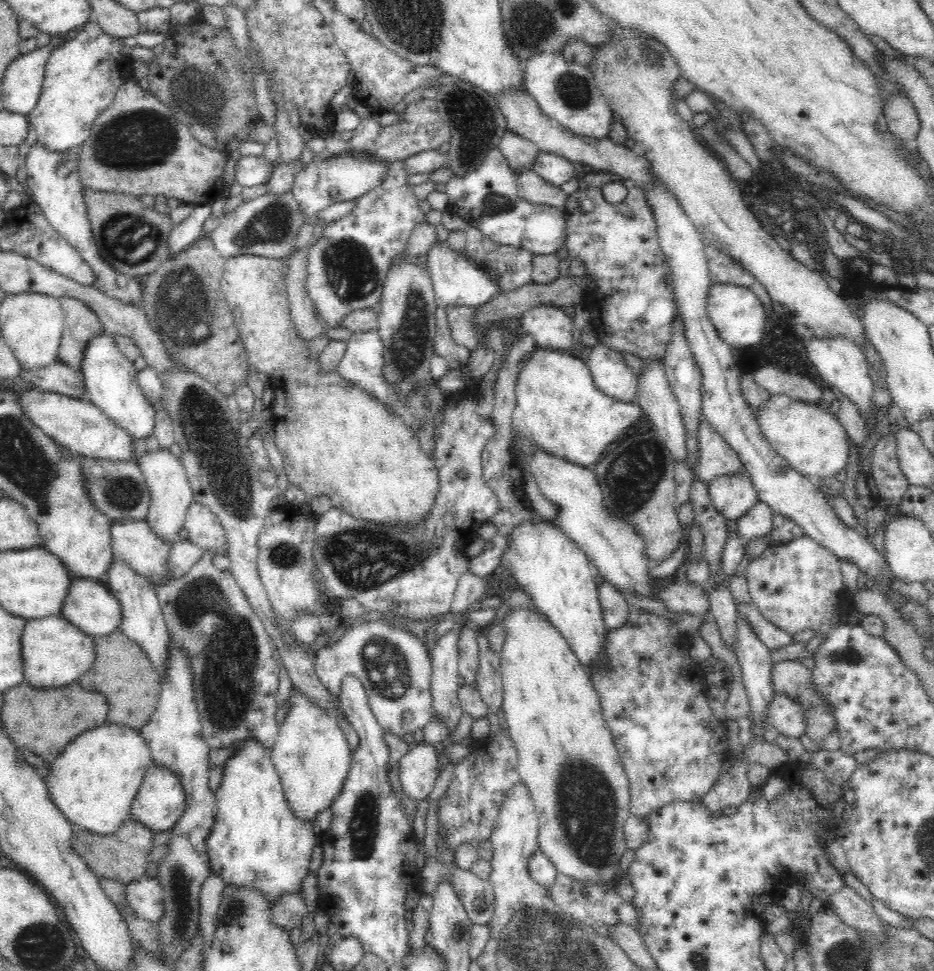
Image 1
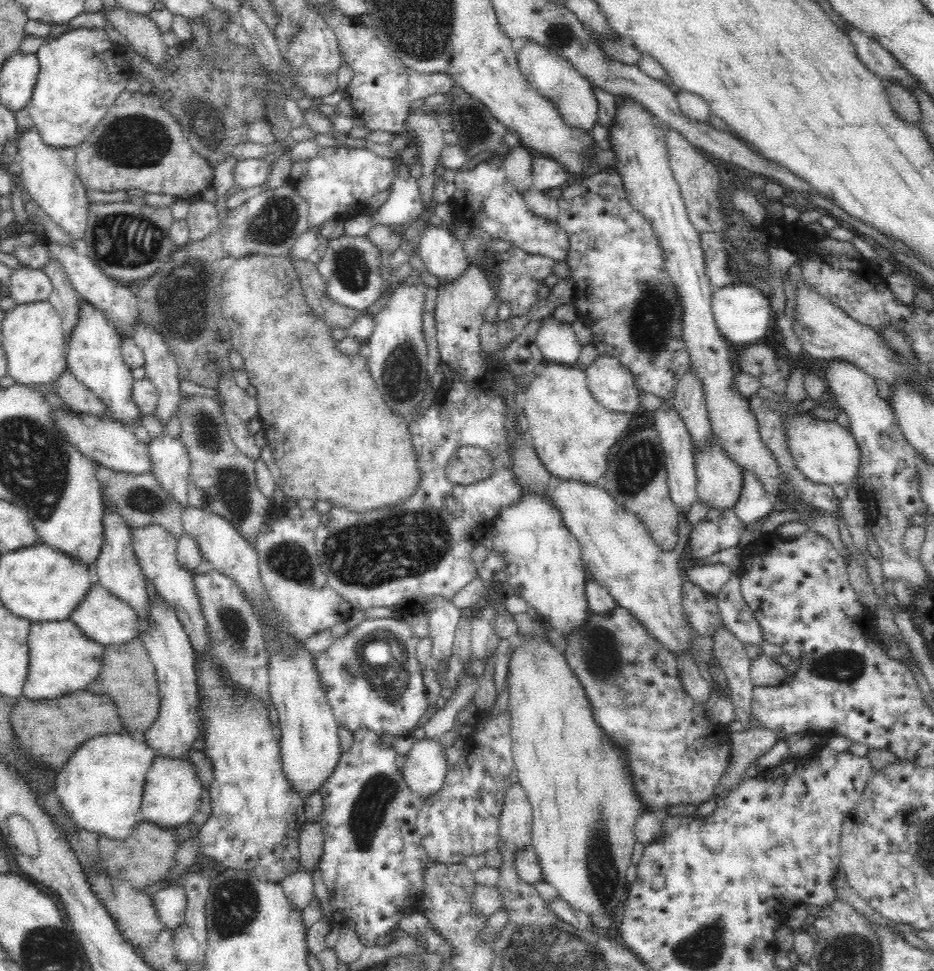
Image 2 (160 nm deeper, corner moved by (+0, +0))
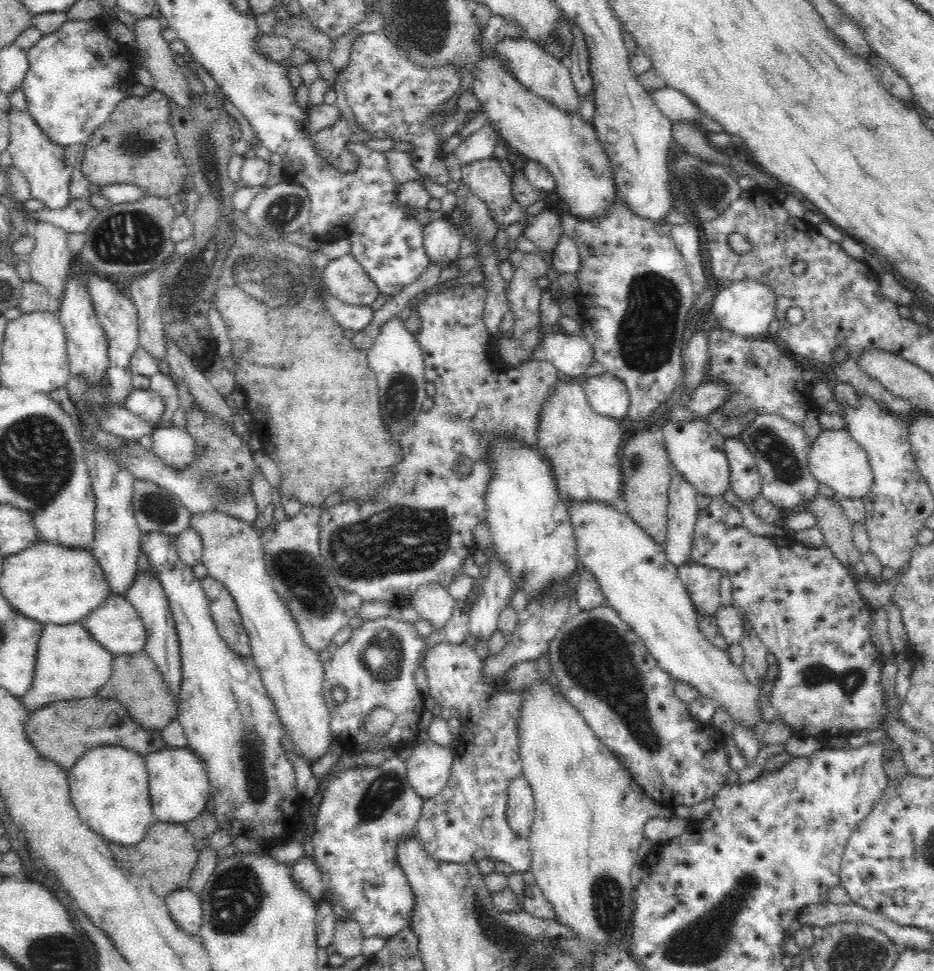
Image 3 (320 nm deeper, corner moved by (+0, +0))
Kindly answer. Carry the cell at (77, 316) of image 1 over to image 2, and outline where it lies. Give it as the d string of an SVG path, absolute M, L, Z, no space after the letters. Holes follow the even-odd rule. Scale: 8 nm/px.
M55 258L48 260L42 271L48 275L50 283L52 283L52 290L47 298L50 301L50 305L54 307L56 313L61 316L62 326L66 342L70 338L70 332L74 330L76 326L76 318L78 318L78 304L80 298L74 287L71 285L68 274L64 270L62 264L57 262Z

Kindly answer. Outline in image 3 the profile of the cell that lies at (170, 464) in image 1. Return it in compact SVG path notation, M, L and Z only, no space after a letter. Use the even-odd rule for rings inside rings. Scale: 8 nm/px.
M174 424L154 430L151 440L151 452L163 466L183 469L195 458L194 440L185 429L178 428Z

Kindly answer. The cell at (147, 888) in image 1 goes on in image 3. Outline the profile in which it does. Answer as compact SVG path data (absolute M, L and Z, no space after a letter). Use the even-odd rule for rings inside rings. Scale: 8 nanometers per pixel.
M189 889L176 890L164 899L178 927L190 935L198 935L202 926L201 897Z

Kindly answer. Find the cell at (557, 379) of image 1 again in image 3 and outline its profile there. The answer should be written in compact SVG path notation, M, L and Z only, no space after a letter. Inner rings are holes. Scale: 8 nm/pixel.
M560 379L539 420L537 448L552 463L559 495L565 501L614 505L623 500L623 474L619 466L622 430L618 420L593 412L581 379Z

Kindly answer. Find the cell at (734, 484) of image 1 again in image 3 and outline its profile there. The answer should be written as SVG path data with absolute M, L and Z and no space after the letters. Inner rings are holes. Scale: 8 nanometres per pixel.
M697 419L682 423L672 420L660 422L660 429L660 440L665 446L672 469L697 492L712 498L722 497L722 494L731 488L730 469L723 450L725 437L718 434L716 428L712 428L702 419Z

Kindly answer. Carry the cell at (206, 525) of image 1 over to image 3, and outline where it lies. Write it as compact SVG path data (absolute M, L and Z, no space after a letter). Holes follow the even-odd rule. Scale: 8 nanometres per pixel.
M220 511L192 515L190 525L202 539L201 563L207 566L208 575L221 582L236 603L240 622L248 635L250 657L297 754L316 762L328 752L331 742L330 710L323 695L323 662L304 642L295 618L273 587L259 533L253 524Z

